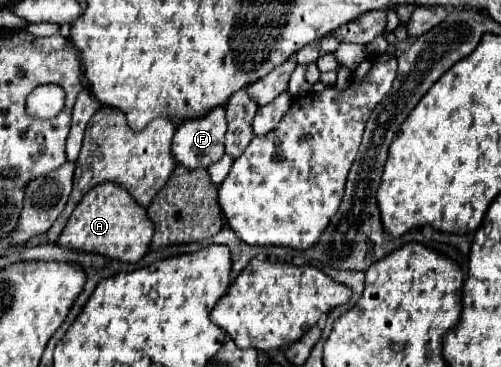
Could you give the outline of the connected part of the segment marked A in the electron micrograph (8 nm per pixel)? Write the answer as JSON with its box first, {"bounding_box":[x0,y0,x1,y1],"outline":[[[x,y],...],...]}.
{"bounding_box":[58,182,154,262],"outline":[[[104,182],[86,192],[84,198],[78,202],[58,238],[58,244],[104,254],[122,262],[136,262],[150,250],[152,236],[154,236],[154,222],[150,220],[146,208],[140,206],[124,186],[118,186],[114,182]]]}

